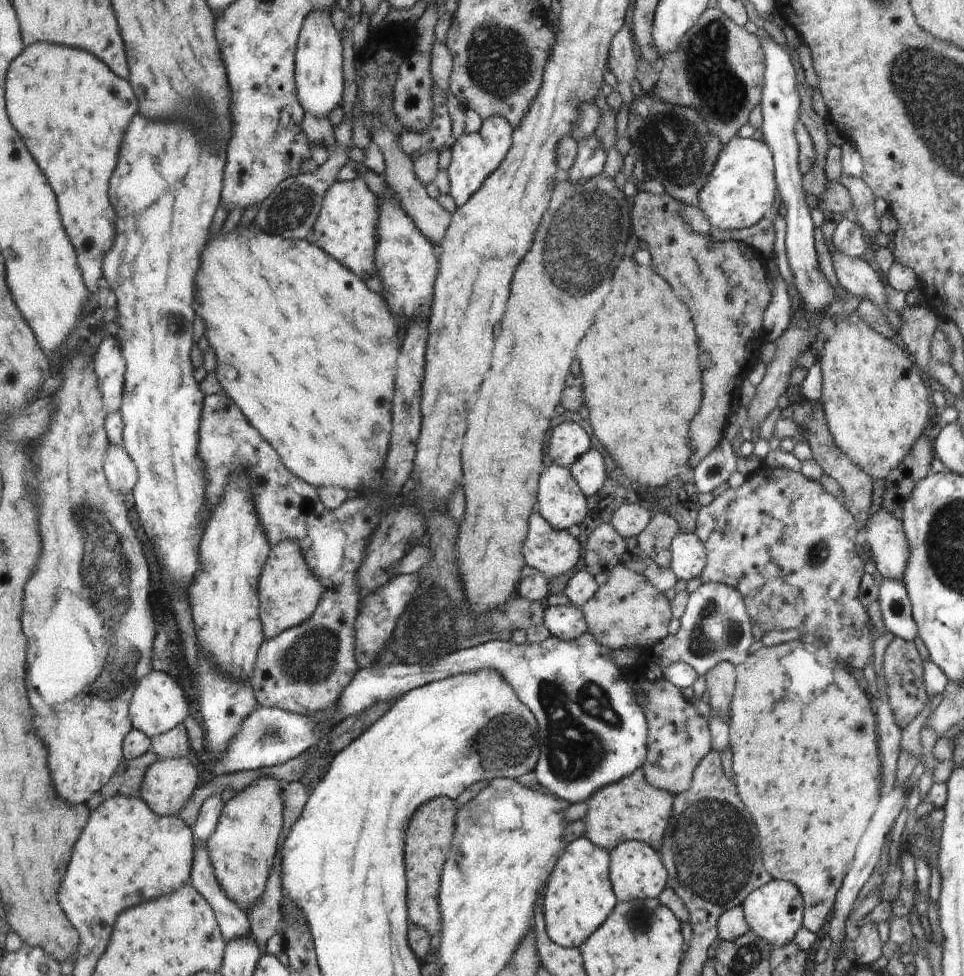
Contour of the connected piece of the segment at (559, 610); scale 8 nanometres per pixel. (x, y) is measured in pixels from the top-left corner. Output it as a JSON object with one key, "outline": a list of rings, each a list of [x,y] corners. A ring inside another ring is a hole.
{"outline":[[[570,605],[546,606],[543,614],[543,625],[552,637],[564,641],[576,640],[586,632],[582,610]]]}

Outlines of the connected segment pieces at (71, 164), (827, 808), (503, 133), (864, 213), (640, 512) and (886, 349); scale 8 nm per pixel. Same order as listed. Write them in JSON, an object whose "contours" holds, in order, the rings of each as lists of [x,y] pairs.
{"contours":[[[[38,42],[30,46],[14,64],[8,80],[8,110],[12,122],[20,126],[32,154],[40,158],[40,166],[52,178],[56,186],[59,205],[68,234],[78,251],[80,268],[84,270],[88,288],[92,292],[102,292],[100,280],[105,276],[105,256],[114,246],[117,235],[117,212],[111,199],[110,180],[118,166],[118,158],[123,148],[128,127],[136,114],[140,113],[140,96],[134,92],[131,80],[116,76],[106,62],[88,50]]],[[[798,639],[773,647],[761,647],[746,660],[735,667],[735,689],[731,698],[732,716],[729,718],[729,747],[733,754],[733,771],[736,786],[740,786],[740,794],[744,794],[744,802],[748,802],[748,814],[756,818],[756,828],[760,830],[760,846],[764,846],[763,865],[772,879],[790,881],[799,887],[803,895],[803,926],[812,934],[817,934],[824,926],[828,914],[834,906],[834,896],[838,888],[843,886],[842,878],[846,878],[858,844],[866,834],[866,826],[870,826],[874,810],[878,810],[878,786],[880,786],[880,760],[878,760],[878,744],[876,744],[876,721],[868,696],[862,692],[852,674],[842,668],[837,660],[822,664],[814,655],[814,649],[805,646]]],[[[488,117],[483,119],[478,132],[463,133],[457,144],[451,146],[451,162],[447,173],[450,180],[450,194],[456,206],[462,206],[506,158],[506,153],[512,146],[513,129],[514,126],[504,117]]],[[[849,174],[839,176],[842,186],[846,187],[851,198],[851,208],[856,212],[857,221],[868,236],[877,235],[880,232],[880,218],[874,209],[875,193],[860,177]]],[[[622,504],[614,516],[612,516],[611,525],[622,538],[638,536],[650,524],[651,512],[644,510],[642,506],[636,504]]],[[[856,311],[848,316],[834,316],[832,320],[833,330],[827,334],[818,357],[823,378],[823,396],[820,401],[824,401],[828,426],[839,449],[848,455],[856,466],[876,480],[885,479],[910,453],[926,426],[930,410],[928,388],[922,382],[916,364],[910,362],[908,354],[904,356],[902,348],[898,348],[888,337],[872,330]]]]}

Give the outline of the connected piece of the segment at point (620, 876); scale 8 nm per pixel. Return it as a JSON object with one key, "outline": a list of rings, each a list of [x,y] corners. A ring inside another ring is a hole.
{"outline":[[[626,841],[610,851],[611,866],[610,879],[615,894],[620,901],[634,901],[636,899],[658,898],[666,889],[668,871],[663,865],[662,855],[648,843],[640,841]]]}

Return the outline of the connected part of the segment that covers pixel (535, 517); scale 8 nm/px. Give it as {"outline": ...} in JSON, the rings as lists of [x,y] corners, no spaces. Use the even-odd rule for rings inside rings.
{"outline":[[[540,513],[532,514],[529,533],[523,553],[527,559],[528,566],[540,570],[548,579],[560,576],[572,570],[580,558],[580,544],[576,538],[572,538],[566,530],[558,530],[551,525]]]}

